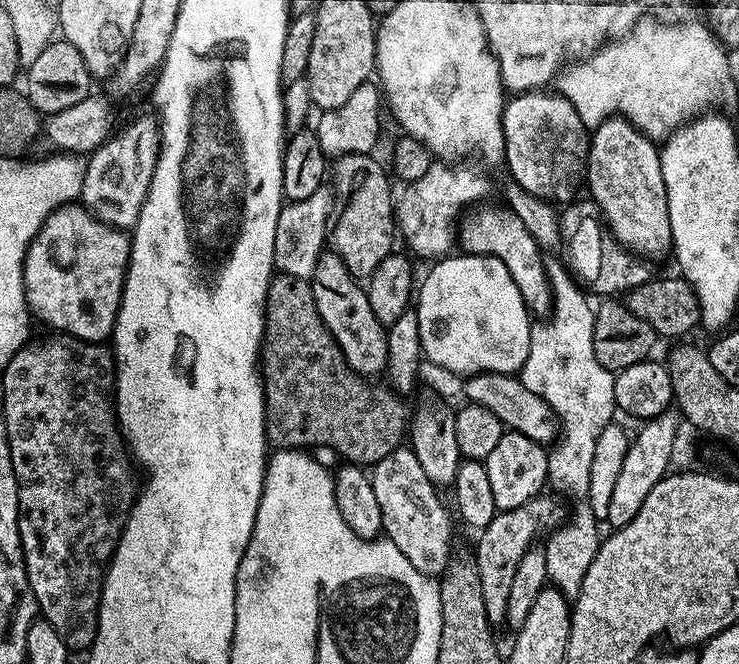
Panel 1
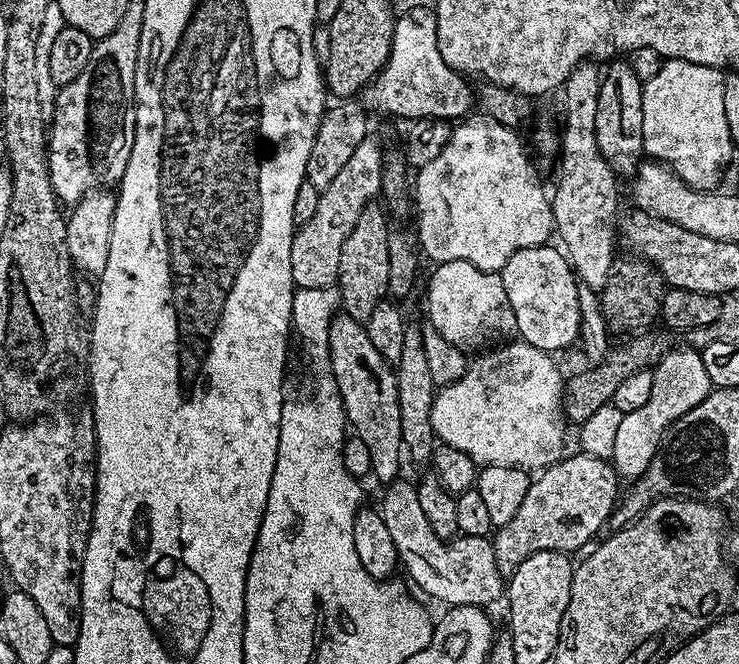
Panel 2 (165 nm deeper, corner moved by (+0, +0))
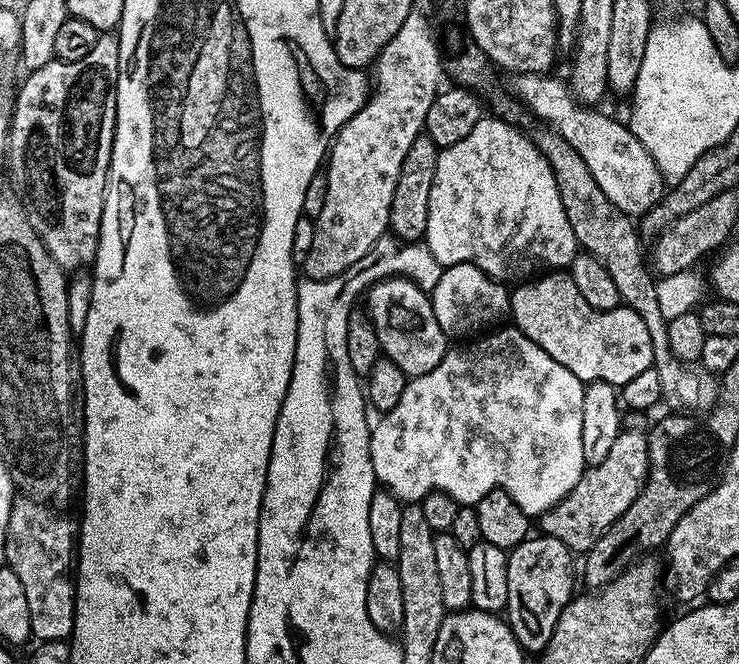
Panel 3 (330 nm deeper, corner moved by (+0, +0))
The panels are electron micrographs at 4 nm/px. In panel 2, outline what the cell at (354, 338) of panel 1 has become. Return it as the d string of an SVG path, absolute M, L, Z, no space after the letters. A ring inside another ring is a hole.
M343 314L332 317L330 322L330 346L328 347L328 364L332 373L331 379L338 386L340 397L344 403L344 415L350 425L354 436L362 440L366 450L369 452L370 472L374 477L381 480L381 485L387 486L401 475L400 452L402 456L402 418L398 406L398 386L396 385L396 374L393 365L389 364L382 354L370 342L370 334L367 327L361 321L350 318Z

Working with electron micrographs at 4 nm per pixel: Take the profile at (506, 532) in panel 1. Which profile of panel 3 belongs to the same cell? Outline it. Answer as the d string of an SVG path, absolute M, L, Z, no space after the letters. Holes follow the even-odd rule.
M621 430L610 454L594 466L585 467L582 478L558 506L538 517L539 531L558 538L573 554L589 552L606 530L638 498L648 477L648 438L644 432Z

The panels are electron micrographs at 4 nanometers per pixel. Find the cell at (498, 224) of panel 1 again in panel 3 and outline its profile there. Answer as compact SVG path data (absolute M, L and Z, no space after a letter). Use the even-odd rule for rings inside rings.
M552 270L527 282L517 283L510 292L510 316L516 319L513 320L515 327L526 334L526 338L542 346L542 350L546 350L554 362L562 362L570 374L585 382L604 380L613 386L622 386L630 382L630 378L642 374L642 370L653 367L654 346L650 342L650 330L646 330L646 322L642 322L634 310L623 306L605 312L590 306L590 302L582 298L578 286L574 286L571 275L563 271Z

